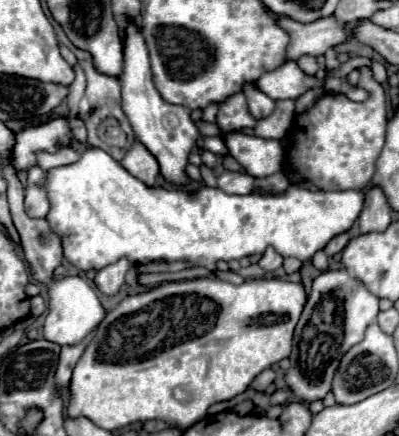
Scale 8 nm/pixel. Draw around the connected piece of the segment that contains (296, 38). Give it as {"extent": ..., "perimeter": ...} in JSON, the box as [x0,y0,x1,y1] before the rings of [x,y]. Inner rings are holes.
{"extent":[277,16,353,60],"perimeter":[[[281,16],[281,18],[277,18],[277,22],[291,34],[291,42],[287,46],[289,60],[297,60],[303,54],[323,56],[329,48],[333,48],[353,36],[353,30],[345,22],[337,20],[335,16],[319,18],[309,24]]]}

